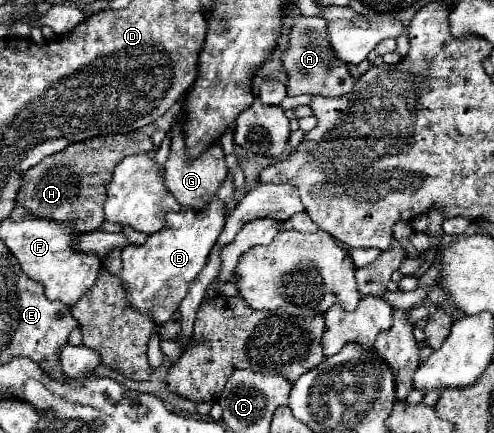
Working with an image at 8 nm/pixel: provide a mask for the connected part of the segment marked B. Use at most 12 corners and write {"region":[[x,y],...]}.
{"region":[[215,195],[123,249],[131,307],[167,323],[225,229]]}

